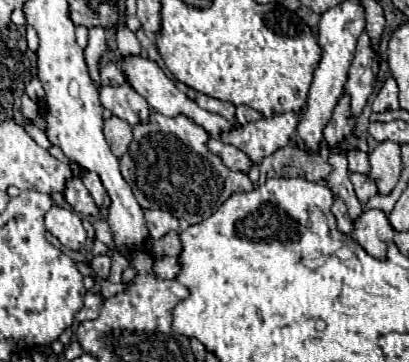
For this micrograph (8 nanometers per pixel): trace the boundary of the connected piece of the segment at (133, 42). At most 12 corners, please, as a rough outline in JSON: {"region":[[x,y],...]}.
{"region":[[125,23],[117,27],[123,57],[141,53],[135,33]]}

